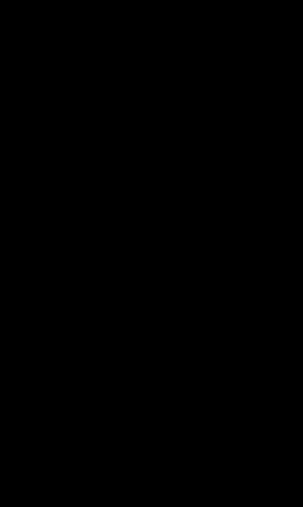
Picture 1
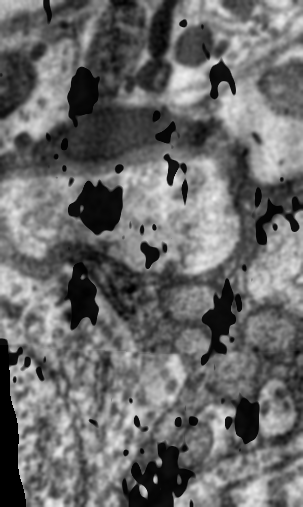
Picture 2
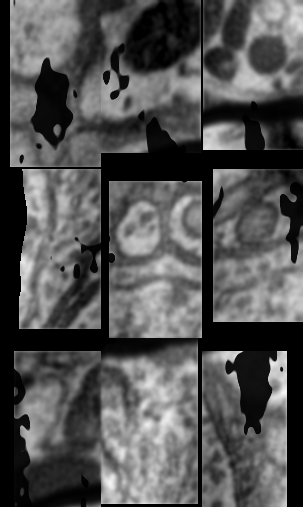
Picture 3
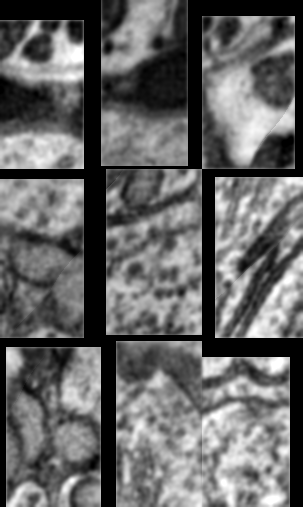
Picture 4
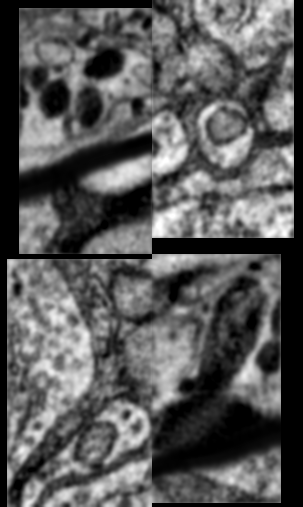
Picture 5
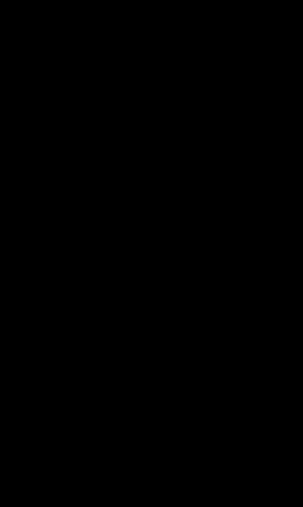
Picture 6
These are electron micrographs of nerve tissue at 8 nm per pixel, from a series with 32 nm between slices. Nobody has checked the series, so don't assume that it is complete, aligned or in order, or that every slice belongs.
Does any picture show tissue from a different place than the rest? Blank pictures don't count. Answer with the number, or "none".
none

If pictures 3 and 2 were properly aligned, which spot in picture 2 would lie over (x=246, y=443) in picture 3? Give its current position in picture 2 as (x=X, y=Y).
(x=141, y=306)

